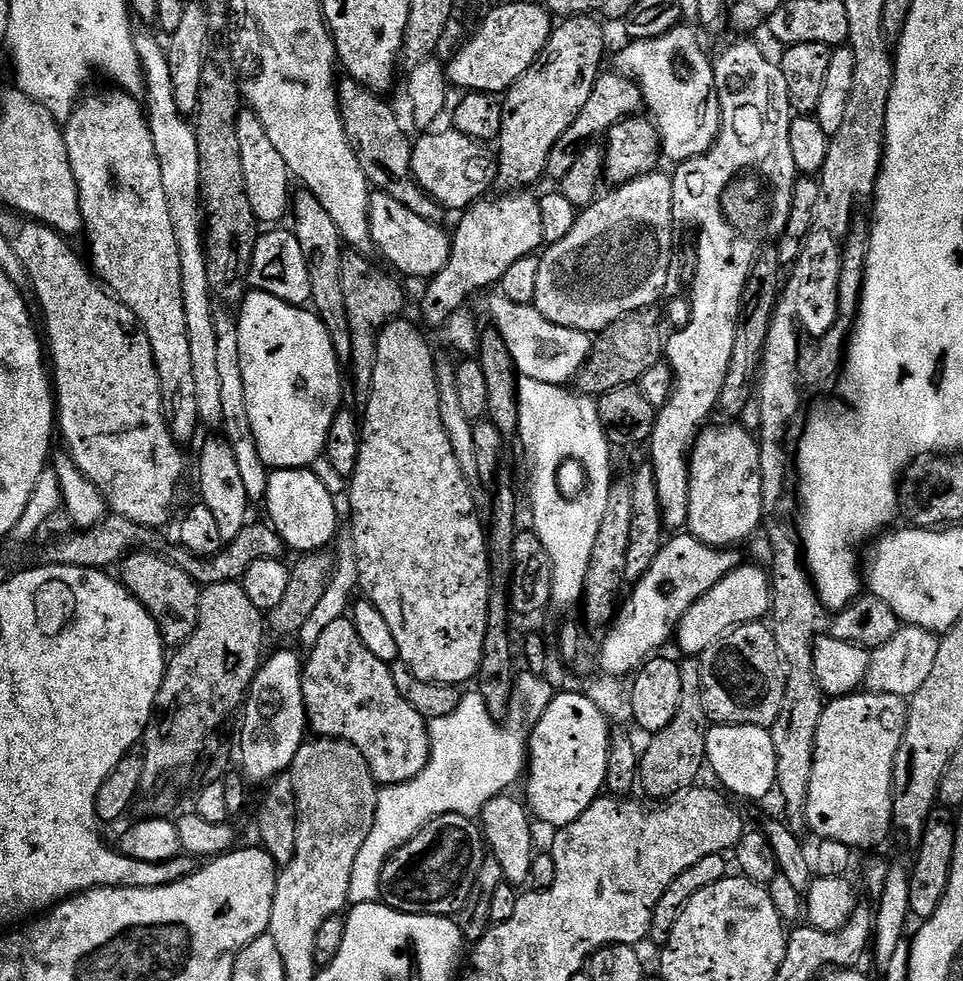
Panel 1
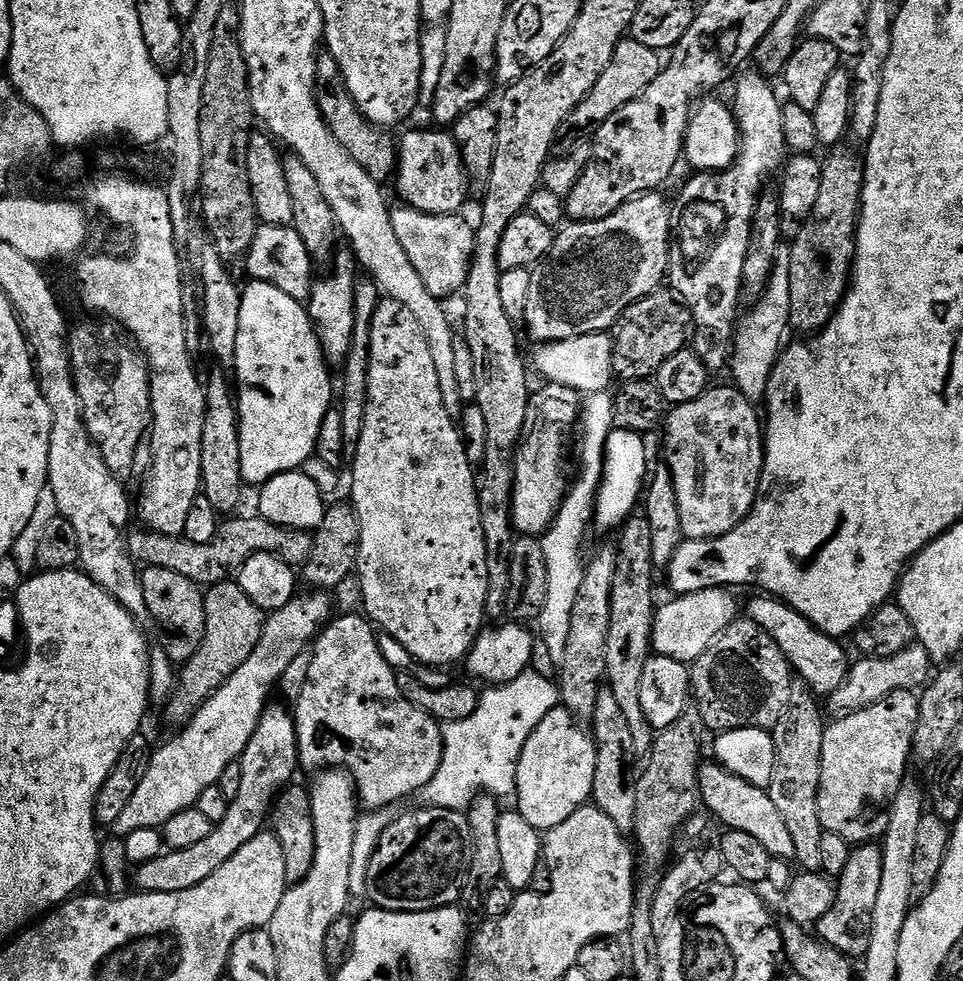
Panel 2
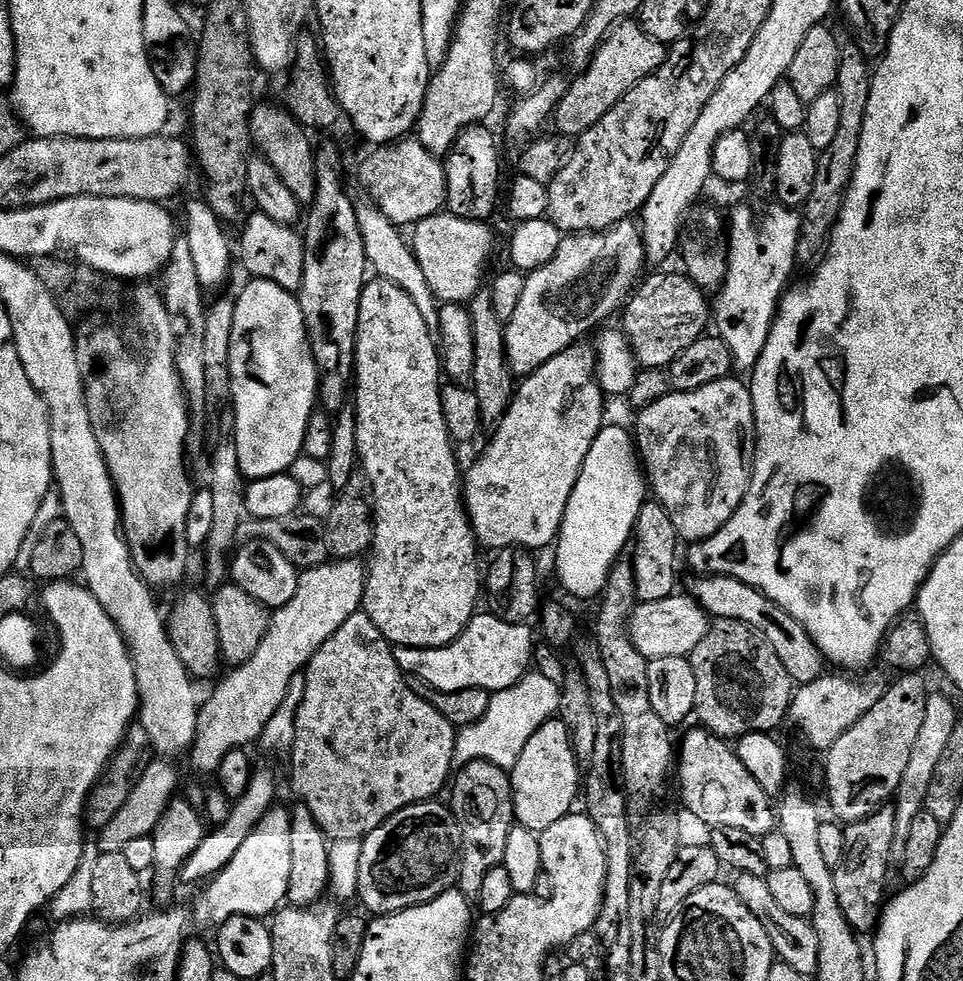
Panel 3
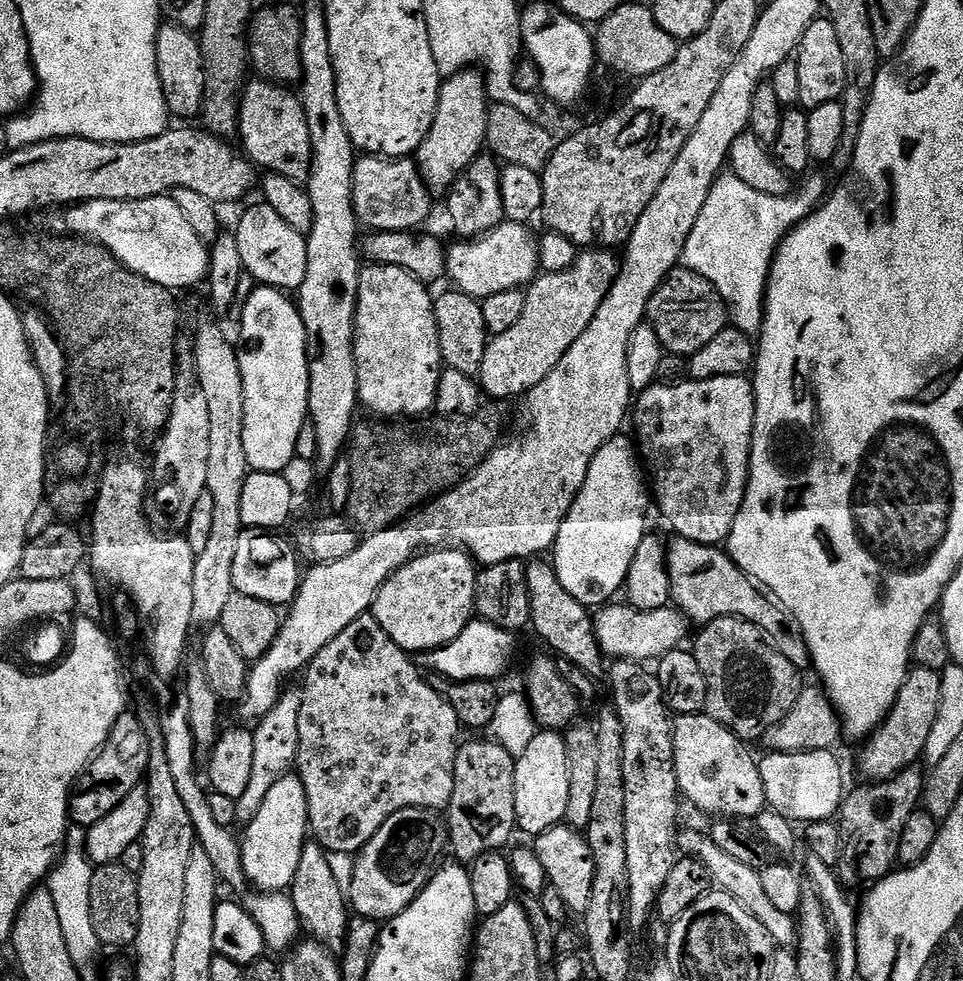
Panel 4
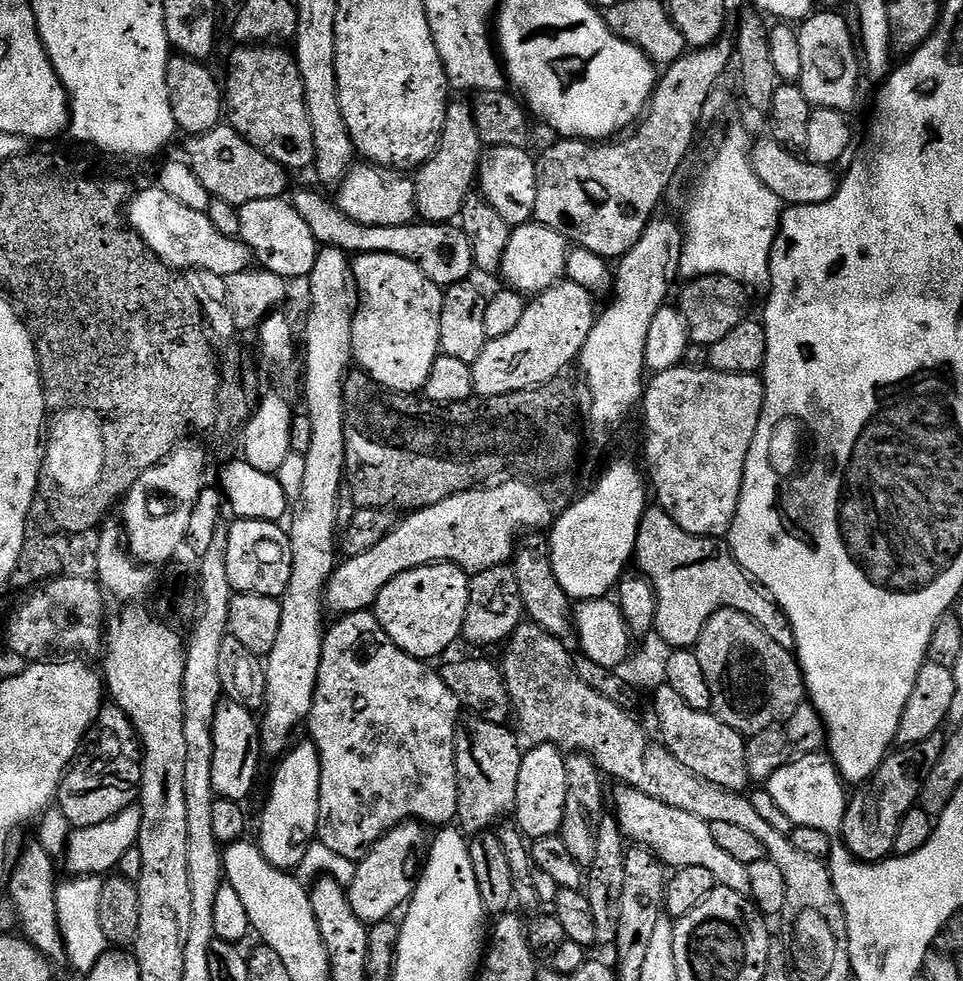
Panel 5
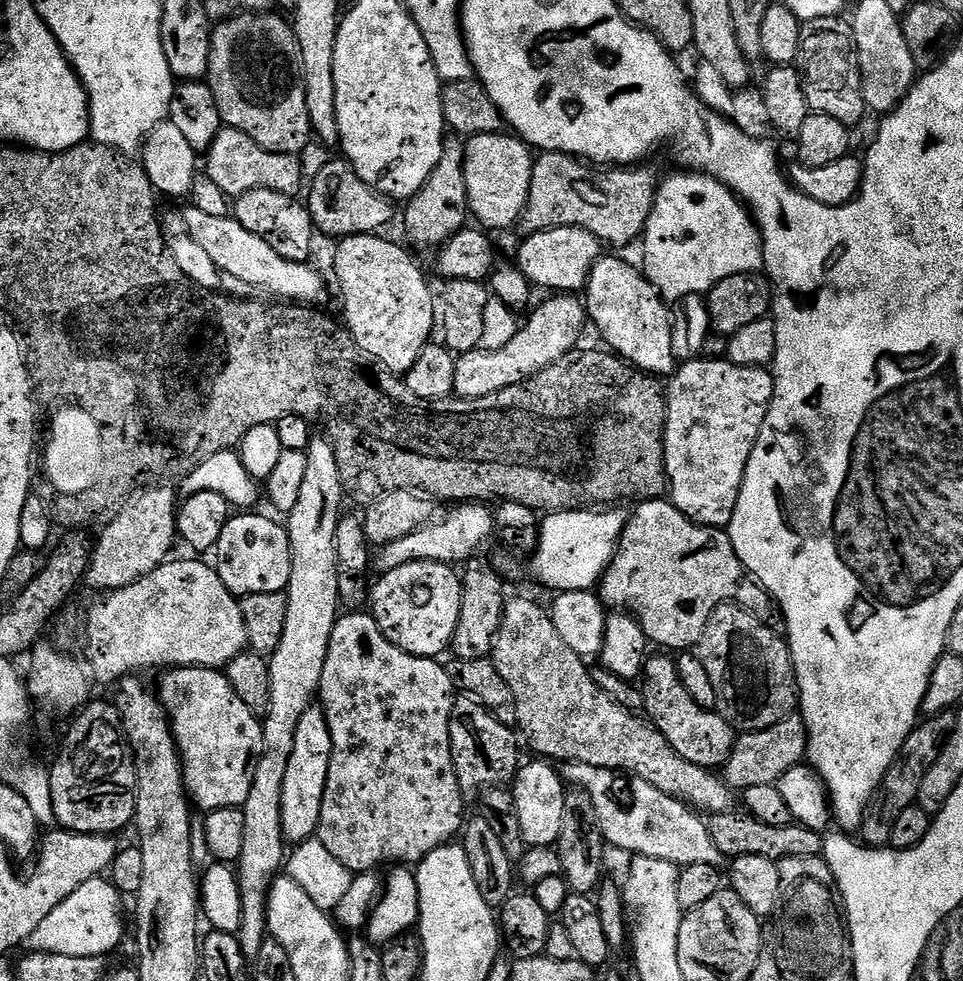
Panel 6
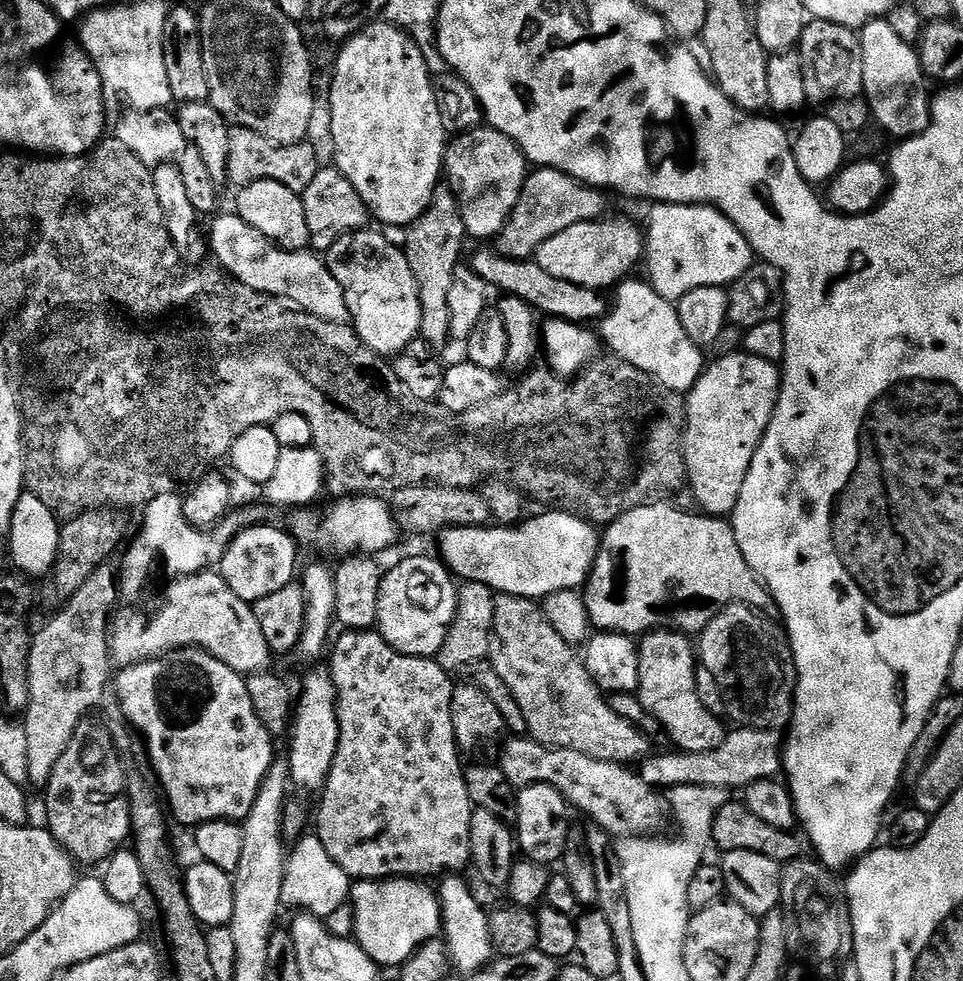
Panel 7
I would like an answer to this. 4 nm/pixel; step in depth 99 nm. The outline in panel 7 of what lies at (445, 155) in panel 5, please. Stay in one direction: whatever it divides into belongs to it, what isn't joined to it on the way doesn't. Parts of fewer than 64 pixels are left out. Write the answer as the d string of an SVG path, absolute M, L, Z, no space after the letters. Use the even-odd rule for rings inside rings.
M438 186L432 195L428 209L403 233L402 247L406 254L406 262L410 262L410 270L414 270L414 278L418 278L418 298L422 302L422 326L420 336L433 346L449 343L450 340L450 302L446 298L450 295L450 285L454 283L454 270L461 267L460 255L464 252L466 233L462 222L462 210L458 206L458 198L451 188Z

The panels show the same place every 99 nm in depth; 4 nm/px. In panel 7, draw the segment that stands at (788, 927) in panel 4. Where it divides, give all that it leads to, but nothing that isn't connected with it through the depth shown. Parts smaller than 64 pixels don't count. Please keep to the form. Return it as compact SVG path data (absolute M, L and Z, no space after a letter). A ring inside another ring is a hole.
M508 738L504 744L504 749L500 752L498 765L504 772L506 778L512 783L516 790L529 788L532 784L549 784L554 786L563 794L573 809L576 808L584 816L589 816L591 823L605 831L613 838L628 836L651 837L659 833L660 827L664 824L664 814L666 818L666 804L661 793L653 785L647 784L637 771L631 767L606 762L598 758L590 758L590 754L582 754L579 750L562 750L561 748L551 748L545 744L540 744L531 738Z

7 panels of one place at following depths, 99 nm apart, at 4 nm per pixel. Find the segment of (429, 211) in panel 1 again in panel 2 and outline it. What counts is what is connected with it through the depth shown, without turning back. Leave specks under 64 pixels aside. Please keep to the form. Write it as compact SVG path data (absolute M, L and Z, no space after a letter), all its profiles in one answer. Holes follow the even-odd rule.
M321 50L316 54L316 101L330 134L338 138L338 142L347 150L350 158L354 158L354 162L358 162L358 166L362 166L362 170L366 170L370 178L374 178L382 186L387 185L387 180L389 183L396 171L397 141L394 136L392 140L393 133L389 129L372 124L362 114L362 110L358 110L346 86L342 66L338 66L334 54L327 50Z

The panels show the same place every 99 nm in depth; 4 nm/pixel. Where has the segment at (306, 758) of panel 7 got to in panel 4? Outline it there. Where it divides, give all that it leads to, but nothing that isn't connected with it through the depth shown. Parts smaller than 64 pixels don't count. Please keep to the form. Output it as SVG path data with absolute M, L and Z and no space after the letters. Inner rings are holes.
M287 774L278 778L278 782L271 786L270 790L267 791L266 798L262 801L262 806L259 807L258 814L255 815L254 820L250 822L248 827L243 829L244 840L242 836L242 843L240 844L240 853L242 854L242 866L244 867L244 878L249 885L253 884L253 889L262 892L284 892L285 890L291 889L292 883L294 882L294 874L298 874L298 862L302 859L302 850L304 845L310 836L310 825L308 823L308 803L306 802L306 786L302 786L299 775Z

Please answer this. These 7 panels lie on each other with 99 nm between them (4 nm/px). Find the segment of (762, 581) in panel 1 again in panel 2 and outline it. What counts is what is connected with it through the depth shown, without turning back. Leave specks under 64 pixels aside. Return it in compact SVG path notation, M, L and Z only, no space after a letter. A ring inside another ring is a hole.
M727 587L707 588L694 594L677 595L669 604L661 603L652 622L652 652L691 665L738 619L736 600Z

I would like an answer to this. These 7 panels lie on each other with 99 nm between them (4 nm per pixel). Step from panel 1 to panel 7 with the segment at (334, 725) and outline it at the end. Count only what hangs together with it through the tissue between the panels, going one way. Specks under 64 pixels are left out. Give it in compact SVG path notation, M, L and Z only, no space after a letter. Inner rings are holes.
M347 630L335 637L330 648L332 664L330 671L336 687L336 709L338 710L338 754L334 754L334 766L330 766L328 781L319 793L320 809L314 812L314 834L326 846L326 854L346 870L353 881L358 880L391 880L393 878L429 878L443 877L445 874L460 874L472 863L470 844L470 822L474 805L466 786L464 777L465 765L460 764L462 753L456 744L454 722L452 721L453 677L435 659L426 656L407 656L394 650L381 638L379 631L349 632Z

